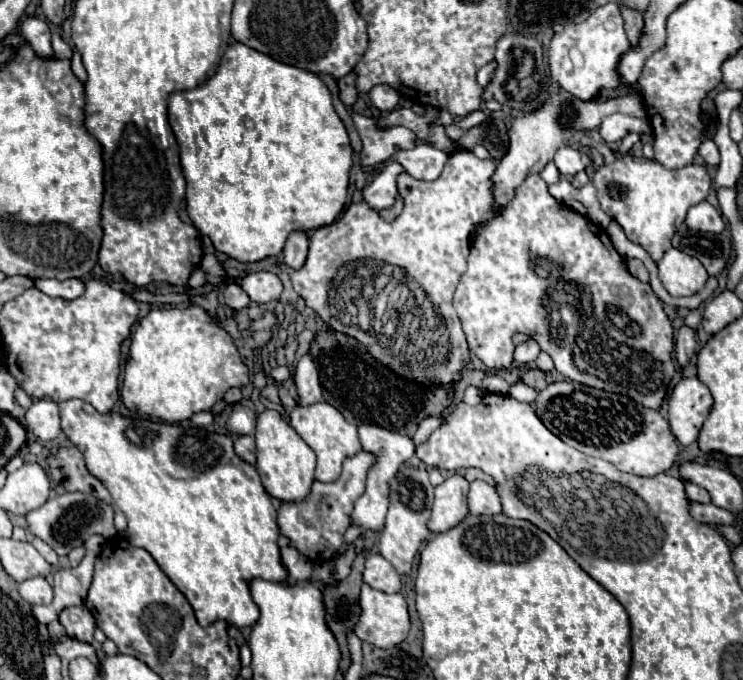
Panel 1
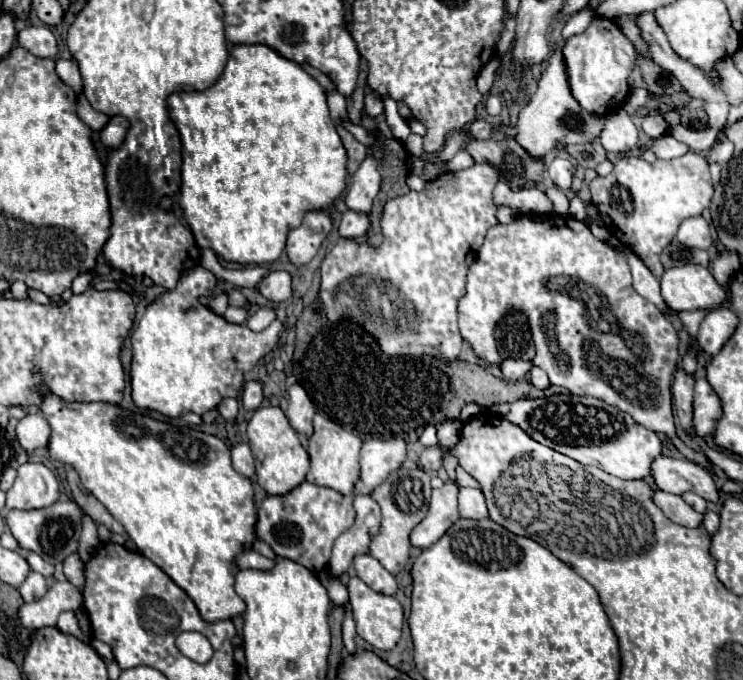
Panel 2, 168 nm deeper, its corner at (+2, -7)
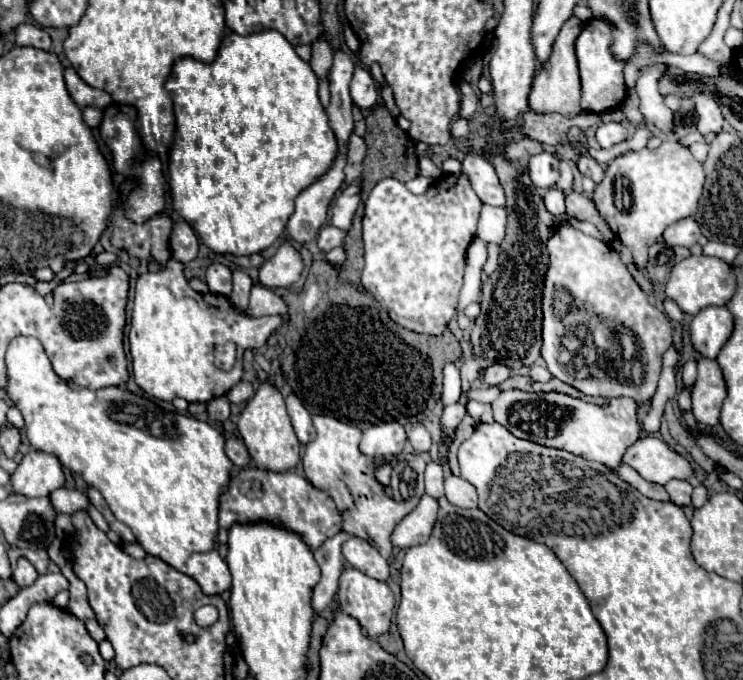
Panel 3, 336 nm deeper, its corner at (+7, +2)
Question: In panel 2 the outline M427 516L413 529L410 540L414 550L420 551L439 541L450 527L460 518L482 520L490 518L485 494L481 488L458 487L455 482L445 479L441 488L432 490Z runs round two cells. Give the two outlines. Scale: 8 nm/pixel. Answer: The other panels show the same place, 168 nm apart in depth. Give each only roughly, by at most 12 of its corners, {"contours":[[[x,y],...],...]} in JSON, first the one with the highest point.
{"contours":[[[458,485],[433,488],[427,516],[410,536],[431,547],[460,519]],[[460,487],[460,518],[490,518],[481,488]]]}

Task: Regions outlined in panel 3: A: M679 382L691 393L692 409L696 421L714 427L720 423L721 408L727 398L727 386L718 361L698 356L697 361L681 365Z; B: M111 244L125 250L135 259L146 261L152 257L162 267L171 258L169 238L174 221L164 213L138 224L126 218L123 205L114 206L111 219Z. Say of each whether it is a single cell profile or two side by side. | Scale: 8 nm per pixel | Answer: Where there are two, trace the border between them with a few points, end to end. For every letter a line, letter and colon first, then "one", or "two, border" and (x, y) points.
A: two, border (697, 361), (696, 378), (691, 392)
B: one

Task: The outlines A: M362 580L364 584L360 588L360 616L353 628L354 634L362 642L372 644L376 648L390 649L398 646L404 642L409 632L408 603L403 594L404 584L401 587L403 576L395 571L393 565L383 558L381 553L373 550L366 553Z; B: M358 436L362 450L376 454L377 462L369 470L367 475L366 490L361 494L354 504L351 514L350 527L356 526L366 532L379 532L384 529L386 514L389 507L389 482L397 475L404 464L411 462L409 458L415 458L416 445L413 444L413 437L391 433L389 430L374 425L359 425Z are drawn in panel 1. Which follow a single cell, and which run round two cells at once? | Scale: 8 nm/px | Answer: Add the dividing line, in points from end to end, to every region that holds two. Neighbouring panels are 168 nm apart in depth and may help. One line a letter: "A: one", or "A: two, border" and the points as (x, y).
A: two, border (364, 583), (389, 593), (402, 592)
B: one

